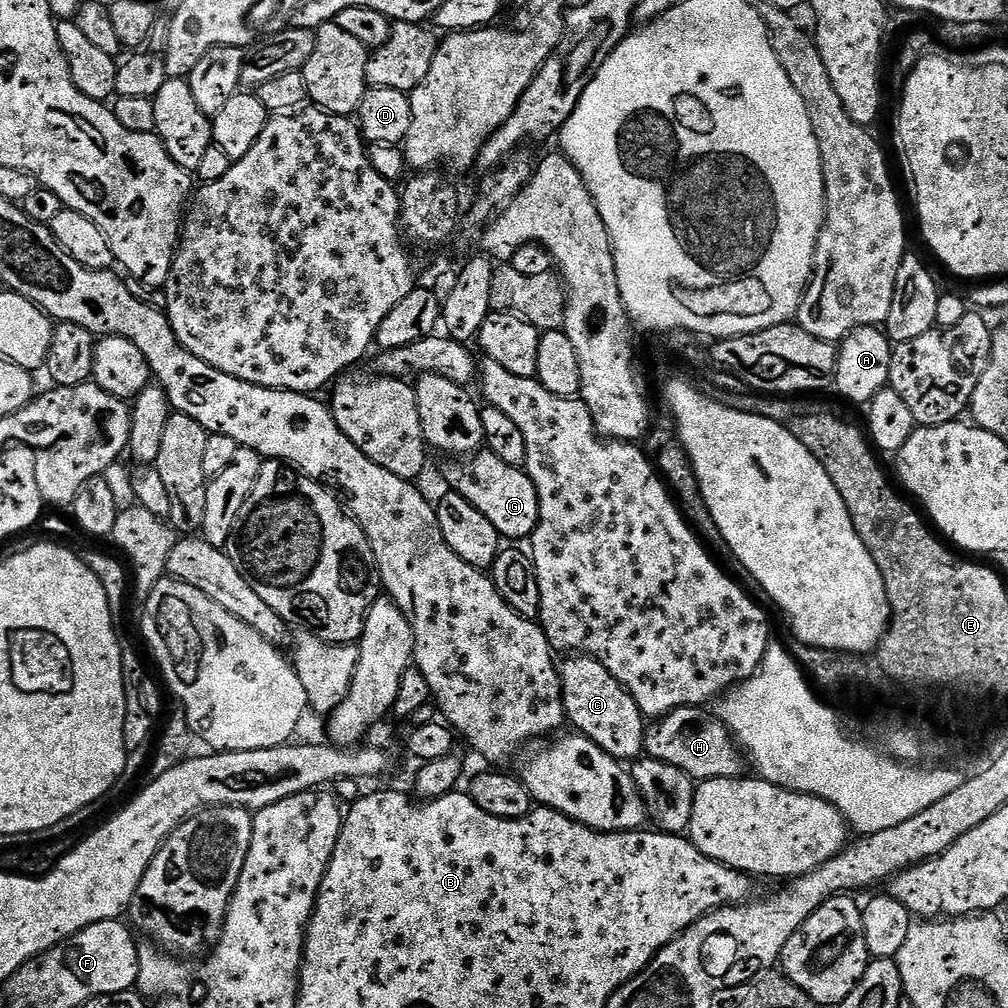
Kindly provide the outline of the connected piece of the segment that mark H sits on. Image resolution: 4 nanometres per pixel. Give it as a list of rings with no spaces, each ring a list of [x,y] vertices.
[[[699,707],[679,708],[669,716],[659,717],[656,724],[647,729],[644,738],[644,752],[658,762],[670,762],[670,766],[678,766],[693,782],[743,777],[746,756],[732,731],[719,718],[711,720],[703,716]]]

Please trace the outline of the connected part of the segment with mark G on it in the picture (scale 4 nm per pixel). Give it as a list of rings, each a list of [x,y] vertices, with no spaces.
[[[487,450],[479,453],[474,463],[476,463],[476,480],[460,465],[463,463],[449,463],[452,465],[445,470],[444,476],[456,487],[453,488],[455,495],[466,498],[466,502],[470,502],[474,510],[482,513],[490,522],[490,526],[494,526],[494,530],[498,530],[505,541],[527,541],[540,522],[538,490],[527,471],[502,462],[502,458]]]

